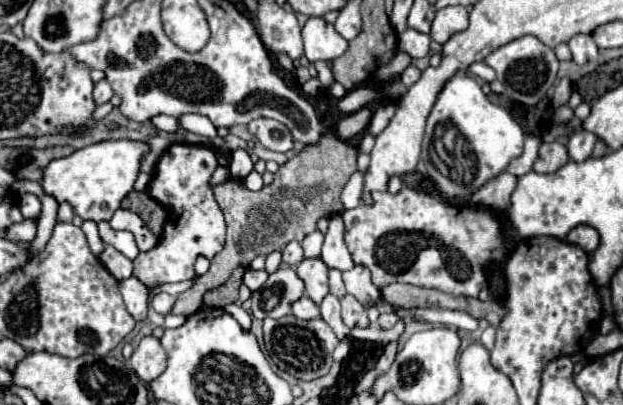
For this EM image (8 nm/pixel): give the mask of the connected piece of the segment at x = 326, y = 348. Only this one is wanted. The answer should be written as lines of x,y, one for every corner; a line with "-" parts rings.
284,316
284,318
266,318
264,320
264,342
266,350
272,358
272,362
288,372
290,376
298,380
314,380
324,376
330,366
332,366
332,352
338,346
338,338
334,330
322,320
322,318
312,318
312,320
298,320
294,316

